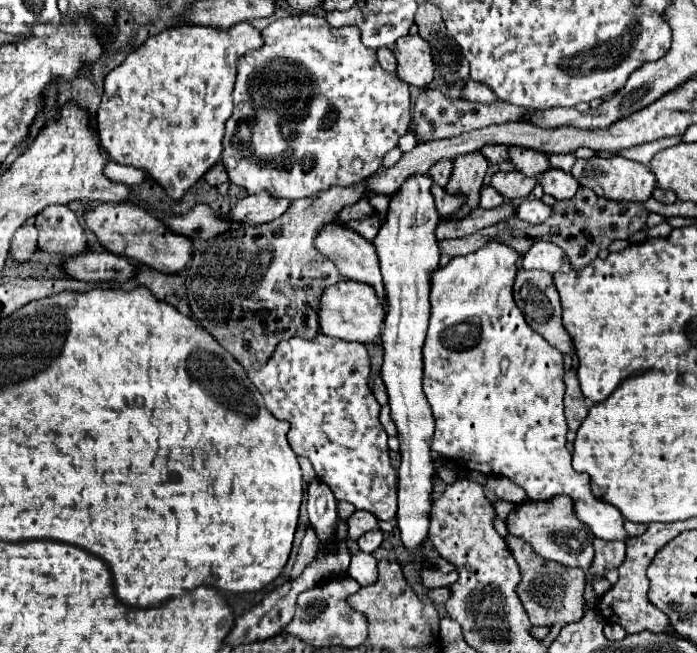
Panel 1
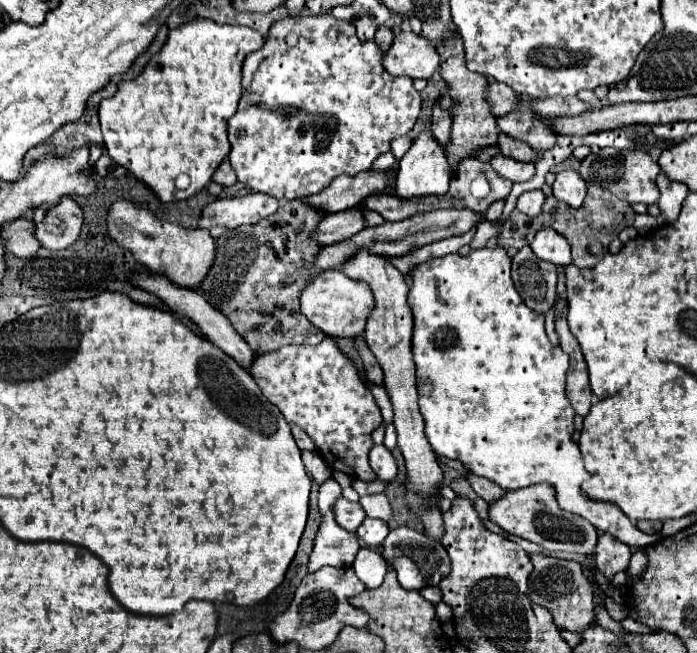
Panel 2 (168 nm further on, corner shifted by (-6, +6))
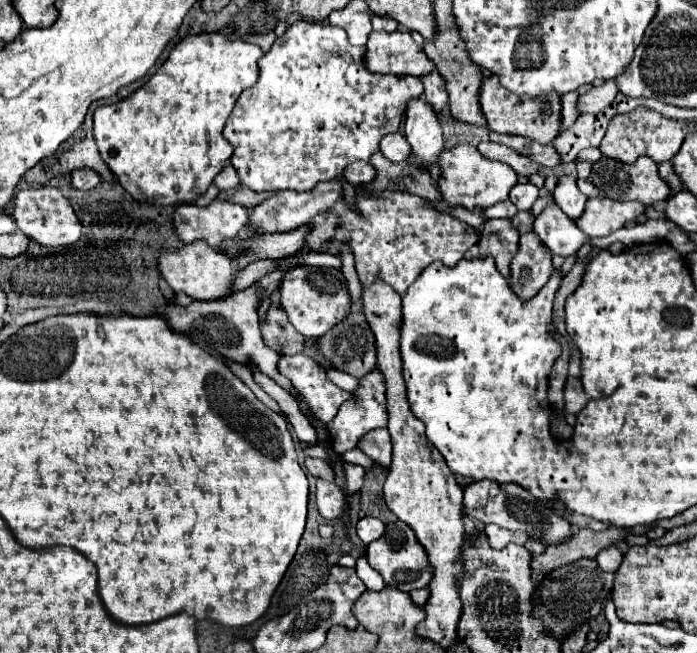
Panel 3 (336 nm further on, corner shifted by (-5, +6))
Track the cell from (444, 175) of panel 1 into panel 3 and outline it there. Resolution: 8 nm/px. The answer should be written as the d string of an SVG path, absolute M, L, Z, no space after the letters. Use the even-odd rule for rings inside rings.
M432 70L430 74L422 76L424 84L424 98L434 106L436 112L440 112L448 104L448 94L444 90L444 78L438 76L438 70Z

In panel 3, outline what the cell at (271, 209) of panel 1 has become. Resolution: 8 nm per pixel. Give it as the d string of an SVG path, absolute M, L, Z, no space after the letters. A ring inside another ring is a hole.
M214 200L208 206L180 204L174 212L174 232L182 244L206 240L216 248L224 238L236 238L248 224L250 210Z

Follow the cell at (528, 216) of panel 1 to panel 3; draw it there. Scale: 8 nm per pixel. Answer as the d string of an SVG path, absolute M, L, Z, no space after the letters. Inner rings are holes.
M518 182L510 190L510 200L518 206L518 210L530 210L536 198L538 198L538 188L530 182Z

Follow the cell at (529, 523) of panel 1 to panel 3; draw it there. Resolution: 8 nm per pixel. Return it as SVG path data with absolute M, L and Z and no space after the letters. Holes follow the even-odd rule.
M490 480L468 484L464 488L464 512L484 524L498 524L506 530L524 530L532 538L540 538L548 544L562 542L562 538L568 538L572 530L564 518L556 516L548 508L538 510L538 500L518 484L496 484Z

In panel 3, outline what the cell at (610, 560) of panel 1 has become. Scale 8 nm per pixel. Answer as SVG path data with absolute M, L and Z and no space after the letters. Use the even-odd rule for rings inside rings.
M610 546L610 548L602 550L602 552L596 556L596 560L598 560L598 566L600 566L602 570L606 570L606 572L616 572L618 566L622 564L622 552L620 552L616 546Z

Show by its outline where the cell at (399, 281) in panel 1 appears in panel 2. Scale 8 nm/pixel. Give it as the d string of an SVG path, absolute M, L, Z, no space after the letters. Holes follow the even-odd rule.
M421 132L415 140L409 152L399 160L397 170L397 182L395 182L395 194L403 200L411 198L425 198L431 194L447 194L451 180L451 168L447 164L443 148L435 142L435 138L427 132Z

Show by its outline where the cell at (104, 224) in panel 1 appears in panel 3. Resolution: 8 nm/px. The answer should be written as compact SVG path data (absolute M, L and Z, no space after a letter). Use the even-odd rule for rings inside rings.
M202 240L174 252L162 252L158 258L158 268L174 292L184 292L192 300L222 300L232 294L232 282L236 274L232 274L230 258L224 252L210 248Z

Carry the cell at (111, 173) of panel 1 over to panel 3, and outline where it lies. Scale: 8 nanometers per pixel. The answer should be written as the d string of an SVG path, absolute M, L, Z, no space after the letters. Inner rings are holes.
M74 170L70 174L70 186L76 190L92 190L100 182L100 176L94 170Z

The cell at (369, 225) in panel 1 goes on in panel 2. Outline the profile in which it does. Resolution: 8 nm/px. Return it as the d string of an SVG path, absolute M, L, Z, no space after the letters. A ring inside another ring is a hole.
M349 208L345 212L329 214L327 218L323 218L313 238L329 246L335 242L345 242L347 238L355 236L363 228L365 228L363 212L359 208Z

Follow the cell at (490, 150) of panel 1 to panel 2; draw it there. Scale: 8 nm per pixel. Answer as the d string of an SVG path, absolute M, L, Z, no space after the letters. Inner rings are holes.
M499 134L499 148L503 156L509 156L519 162L533 162L537 158L537 152L531 150L531 146L527 146L525 142L507 138L507 134Z

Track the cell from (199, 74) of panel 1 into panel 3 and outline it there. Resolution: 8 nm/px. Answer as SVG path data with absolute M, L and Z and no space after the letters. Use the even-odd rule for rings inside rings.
M222 34L186 36L140 90L118 104L100 106L94 112L94 140L100 156L134 200L156 206L194 204L208 190L214 176L232 156L232 146L222 136L222 130L238 96L256 84L262 54L260 46L242 40L228 42Z

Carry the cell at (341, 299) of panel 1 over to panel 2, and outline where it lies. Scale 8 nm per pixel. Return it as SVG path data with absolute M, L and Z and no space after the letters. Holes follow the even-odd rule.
M327 270L303 290L301 312L327 336L333 338L357 338L363 334L371 308L375 308L375 298L371 288L359 280L347 278L339 270Z

